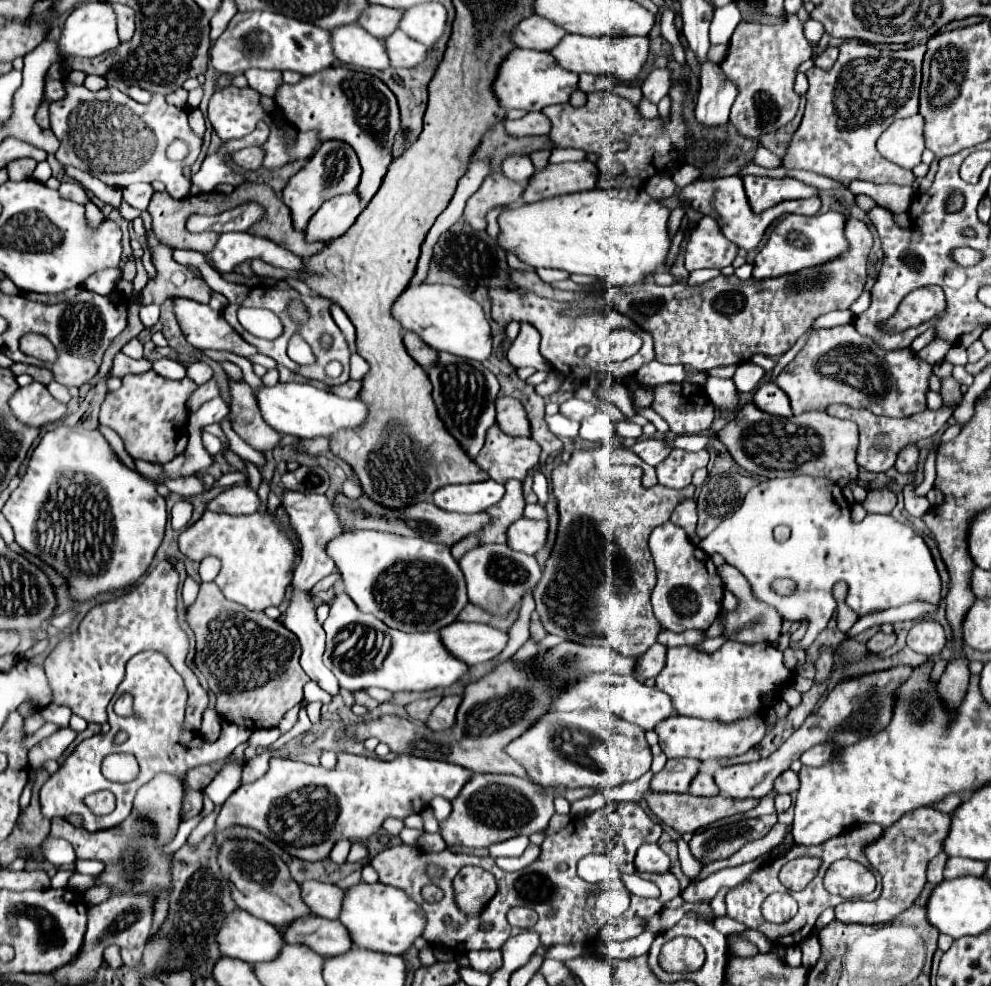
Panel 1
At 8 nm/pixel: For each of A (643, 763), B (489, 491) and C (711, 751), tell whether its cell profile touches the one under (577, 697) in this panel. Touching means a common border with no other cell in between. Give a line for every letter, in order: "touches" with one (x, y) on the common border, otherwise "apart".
A: touches (603, 711)
B: apart
C: touches (665, 720)

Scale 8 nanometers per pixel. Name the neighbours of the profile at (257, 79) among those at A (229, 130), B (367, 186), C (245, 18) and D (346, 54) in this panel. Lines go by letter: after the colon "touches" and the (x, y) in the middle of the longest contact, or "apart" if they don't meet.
A: touches (253, 89)
B: touches (276, 90)
C: touches (262, 68)
D: apart

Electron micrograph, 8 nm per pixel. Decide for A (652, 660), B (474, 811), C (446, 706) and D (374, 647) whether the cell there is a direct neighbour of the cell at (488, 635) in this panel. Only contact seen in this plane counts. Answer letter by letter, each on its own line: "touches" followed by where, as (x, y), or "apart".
A: apart
B: apart
C: apart
D: touches (452, 652)

